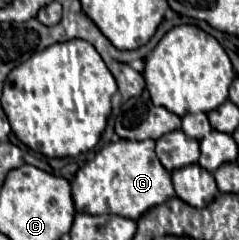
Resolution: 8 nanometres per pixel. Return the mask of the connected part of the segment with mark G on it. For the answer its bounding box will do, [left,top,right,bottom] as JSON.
[71,141,175,221]

